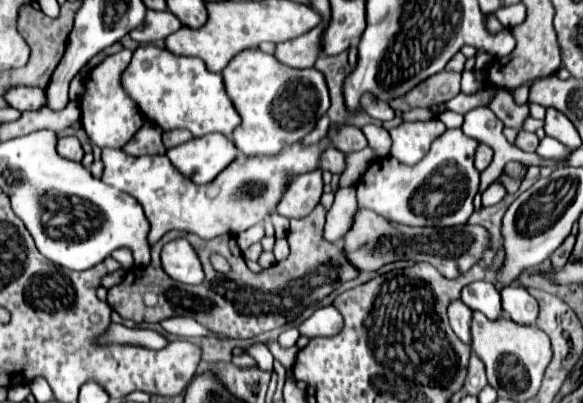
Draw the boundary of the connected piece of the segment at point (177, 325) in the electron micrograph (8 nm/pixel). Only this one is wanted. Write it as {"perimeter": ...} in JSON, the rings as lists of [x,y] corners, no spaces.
{"perimeter":[[[171,317],[171,319],[163,319],[163,323],[159,323],[167,333],[175,333],[181,337],[205,337],[211,335],[209,331],[205,331],[201,325],[197,325],[193,319],[187,317]]]}

